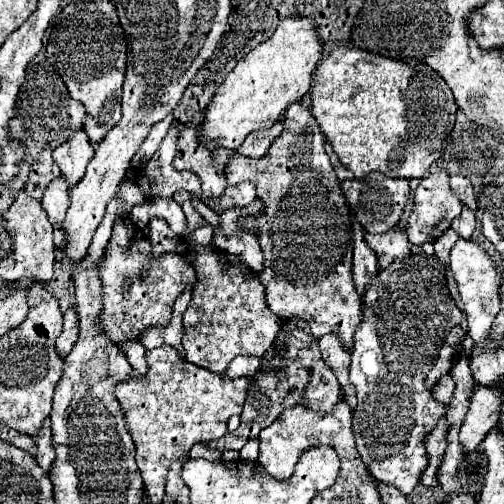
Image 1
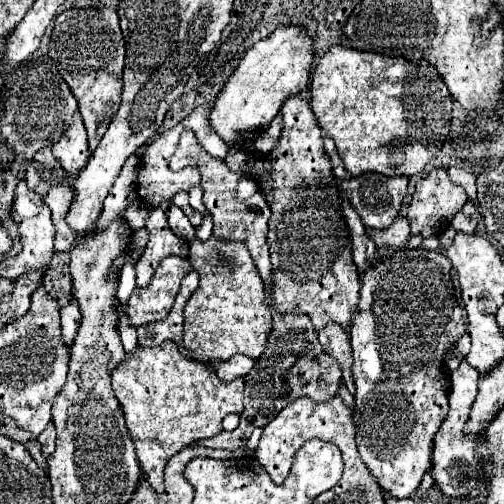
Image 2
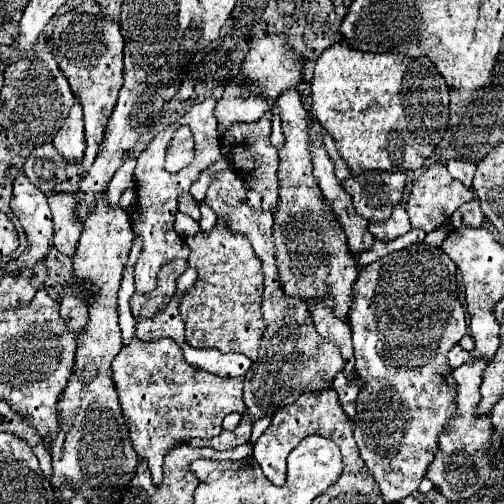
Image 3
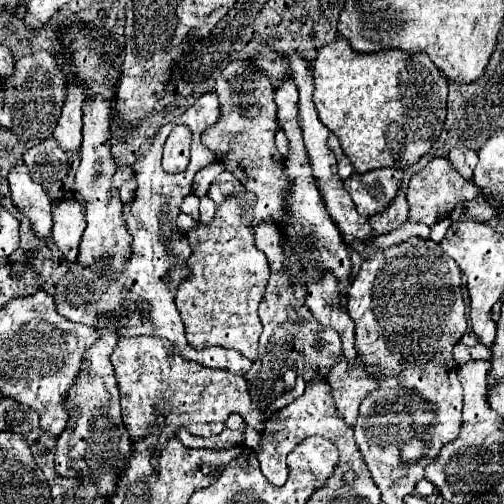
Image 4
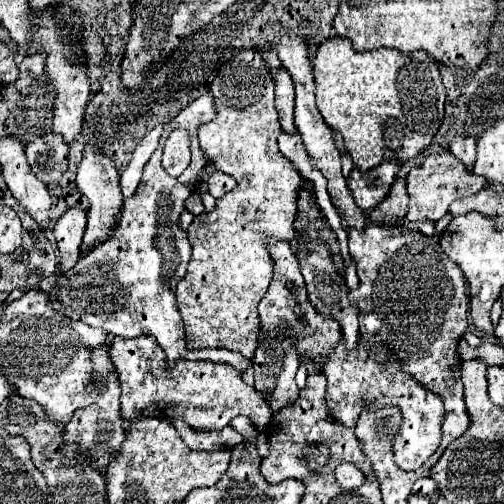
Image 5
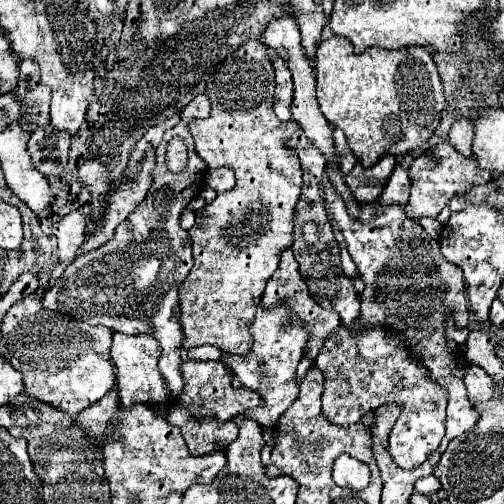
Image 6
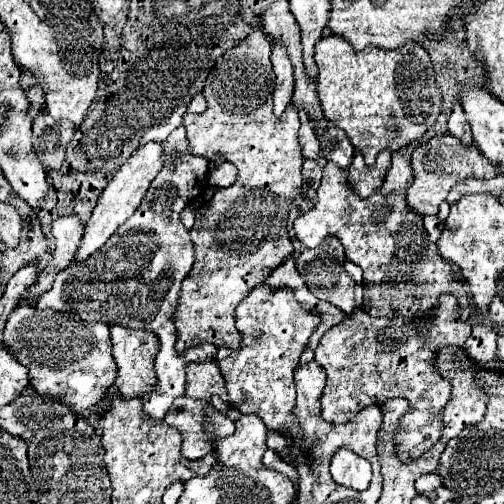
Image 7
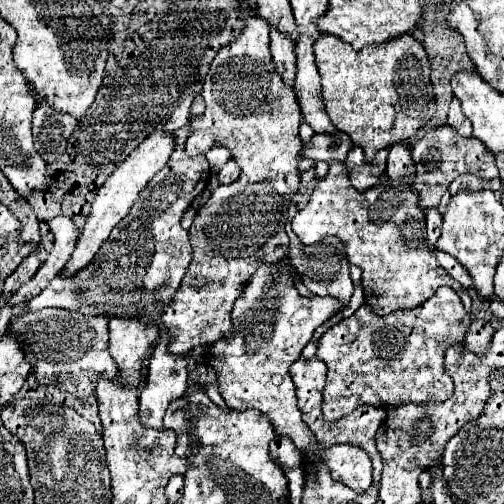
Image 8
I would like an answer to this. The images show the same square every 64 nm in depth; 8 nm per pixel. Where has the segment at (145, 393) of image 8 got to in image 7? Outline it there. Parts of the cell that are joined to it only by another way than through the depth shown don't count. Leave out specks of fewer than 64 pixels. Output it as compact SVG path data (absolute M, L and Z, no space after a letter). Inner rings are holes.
M186 128L174 130L164 142L164 168L152 180L150 190L146 192L138 210L114 232L114 236L94 256L90 256L86 260L86 264L74 262L66 270L62 270L56 276L54 286L48 292L44 292L34 304L36 308L52 308L52 310L62 310L62 312L72 312L84 320L100 320L106 324L124 324L127 328L154 332L160 338L160 348L158 348L158 354L154 360L156 386L142 396L144 414L152 420L164 420L164 414L168 412L174 398L184 396L186 362L184 362L184 356L174 350L176 328L172 324L172 314L178 304L180 282L192 268L194 250L192 250L192 242L190 242L190 232L180 222L180 212L206 190L206 186L208 186L206 180L208 180L208 172L210 172L208 166L210 166L210 162L206 158L192 156L188 152Z

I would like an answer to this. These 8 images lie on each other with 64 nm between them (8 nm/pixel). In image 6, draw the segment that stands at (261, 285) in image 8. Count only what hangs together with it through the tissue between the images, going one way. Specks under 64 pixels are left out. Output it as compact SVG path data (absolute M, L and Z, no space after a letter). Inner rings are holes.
M258 302L254 320L248 322L248 332L252 336L250 352L244 356L224 352L222 356L222 364L230 368L232 376L238 378L244 388L260 394L262 406L246 410L246 416L254 418L262 426L274 426L298 396L296 366L304 356L304 346L308 342L308 324L292 322L290 316L292 310L286 302L276 304L274 308L264 308L262 302ZM340 454L332 466L332 478L338 486L364 490L370 482L370 468L368 464L352 458L350 454Z

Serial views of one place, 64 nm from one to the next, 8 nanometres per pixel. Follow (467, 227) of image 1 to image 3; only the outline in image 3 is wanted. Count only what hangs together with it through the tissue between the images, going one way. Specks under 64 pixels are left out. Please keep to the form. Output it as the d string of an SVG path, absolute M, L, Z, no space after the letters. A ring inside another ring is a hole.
M474 198L472 202L466 202L462 204L450 218L450 224L454 228L460 228L460 226L480 226L482 222L486 220L482 208L480 208L480 200Z

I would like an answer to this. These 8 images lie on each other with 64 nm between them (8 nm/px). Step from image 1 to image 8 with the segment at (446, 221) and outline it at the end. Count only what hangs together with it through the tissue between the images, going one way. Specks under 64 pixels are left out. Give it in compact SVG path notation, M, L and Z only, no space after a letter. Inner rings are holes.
M450 124L428 128L426 134L414 142L412 160L416 164L414 190L420 196L422 208L438 206L440 198L448 190L450 182L464 172L470 172L470 174L480 176L480 178L496 178L498 176L498 168L496 168L496 160L494 160L492 152L478 138L460 136L456 132L456 128L452 128Z

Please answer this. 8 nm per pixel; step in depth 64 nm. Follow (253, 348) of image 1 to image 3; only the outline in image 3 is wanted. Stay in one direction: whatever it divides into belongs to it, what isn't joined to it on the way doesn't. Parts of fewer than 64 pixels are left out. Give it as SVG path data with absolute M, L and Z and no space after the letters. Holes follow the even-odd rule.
M218 218L216 226L210 232L198 232L194 236L188 236L186 242L192 250L188 266L198 272L196 284L180 298L180 314L186 324L186 342L192 348L218 348L220 352L240 352L250 360L256 360L260 338L264 332L264 320L260 316L264 272L262 262L256 256L250 240L244 234L230 230L224 218Z

